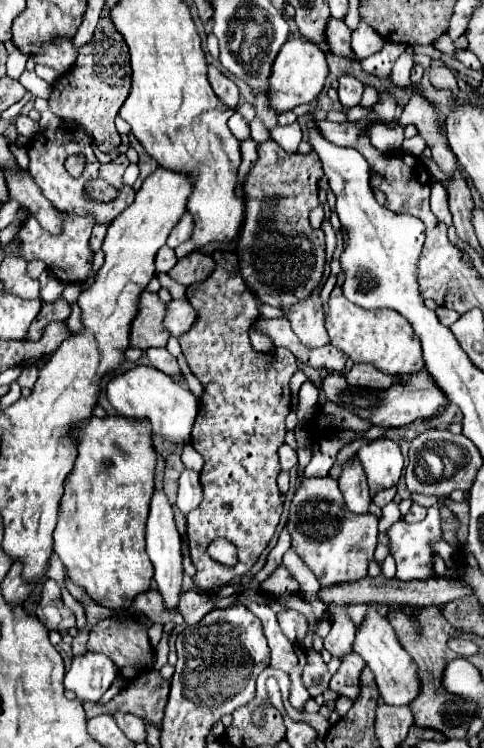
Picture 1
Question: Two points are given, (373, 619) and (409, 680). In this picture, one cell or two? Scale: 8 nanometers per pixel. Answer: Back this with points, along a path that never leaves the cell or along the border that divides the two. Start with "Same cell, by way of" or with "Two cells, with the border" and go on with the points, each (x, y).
Same cell, by way of (371, 634)

